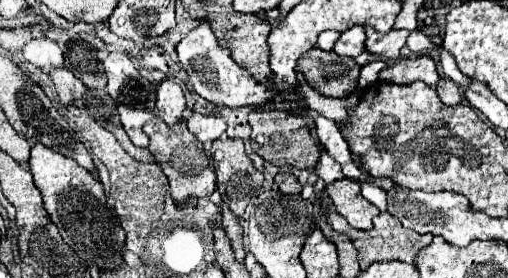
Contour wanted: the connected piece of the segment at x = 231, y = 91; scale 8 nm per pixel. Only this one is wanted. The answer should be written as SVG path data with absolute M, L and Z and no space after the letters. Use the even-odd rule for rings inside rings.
M201 23L193 31L189 31L179 43L177 43L177 55L179 61L183 63L183 69L187 71L195 91L215 103L215 105L229 105L229 107L241 107L241 105L251 105L259 107L269 103L275 95L267 89L267 85L259 83L247 69L237 65L231 59L231 51L227 47L221 47L219 39L215 37L211 23Z

